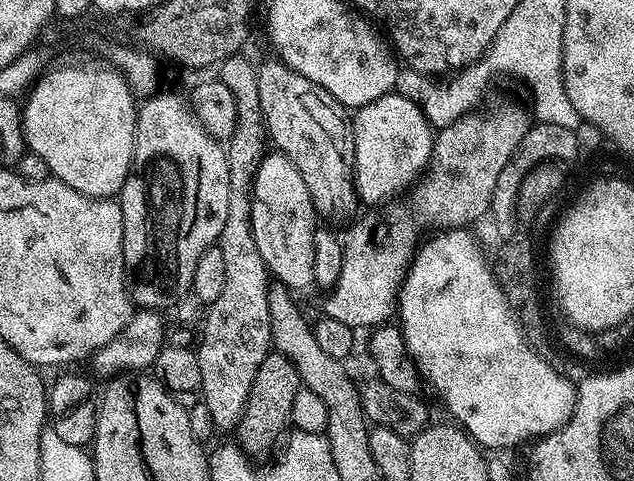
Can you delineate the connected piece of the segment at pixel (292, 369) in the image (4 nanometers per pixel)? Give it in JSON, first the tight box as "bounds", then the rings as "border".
{"bounds":[236,353,302,454],"border":[[[267,353],[264,363],[260,363],[260,371],[256,371],[256,379],[252,379],[252,391],[246,411],[236,430],[237,444],[251,454],[272,448],[277,443],[278,436],[287,432],[292,415],[292,402],[296,400],[296,391],[301,388],[302,380],[293,362],[283,353]]]}

